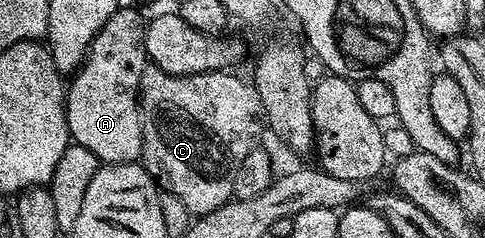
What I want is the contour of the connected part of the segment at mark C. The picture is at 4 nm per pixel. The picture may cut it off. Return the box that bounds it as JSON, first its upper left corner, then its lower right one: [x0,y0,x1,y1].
[140,65,266,217]

